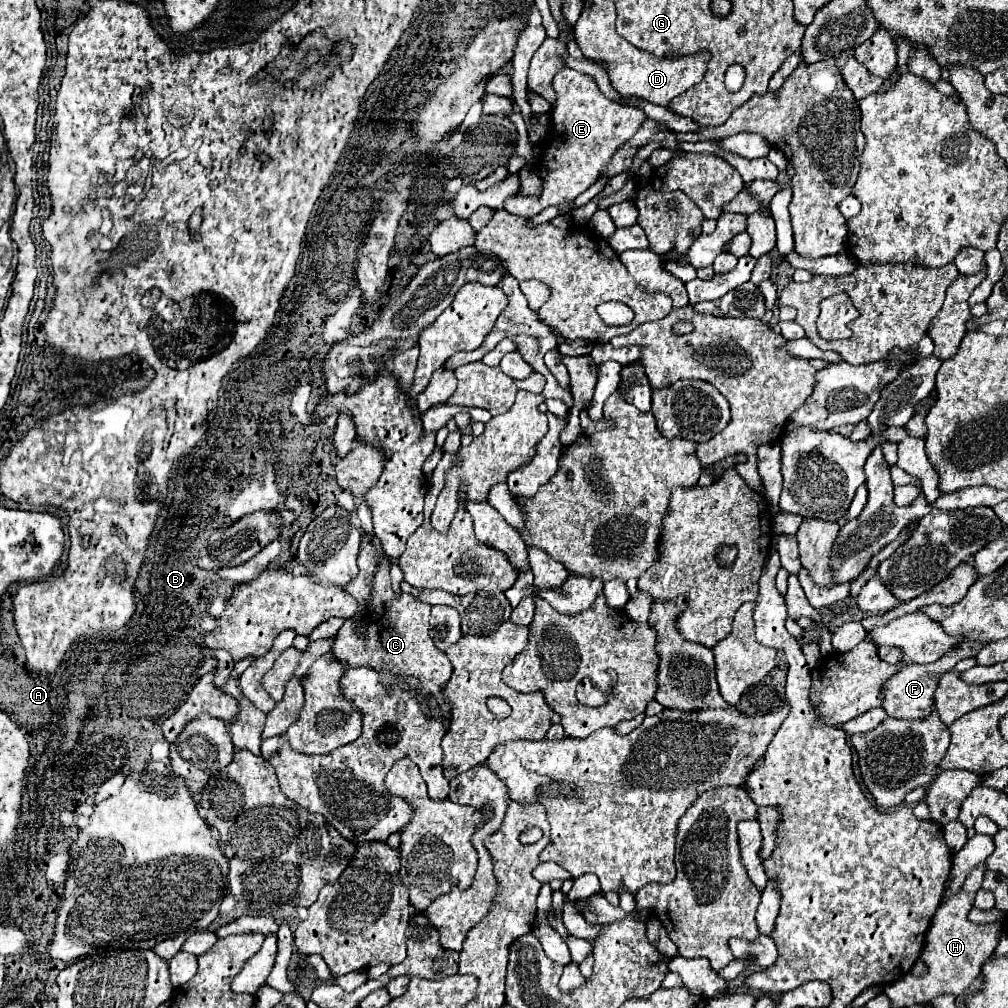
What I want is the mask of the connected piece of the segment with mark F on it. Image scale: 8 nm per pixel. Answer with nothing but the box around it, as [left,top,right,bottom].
[883,641,987,721]

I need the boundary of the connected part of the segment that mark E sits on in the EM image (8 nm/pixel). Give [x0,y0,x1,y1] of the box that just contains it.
[505,67,647,219]

